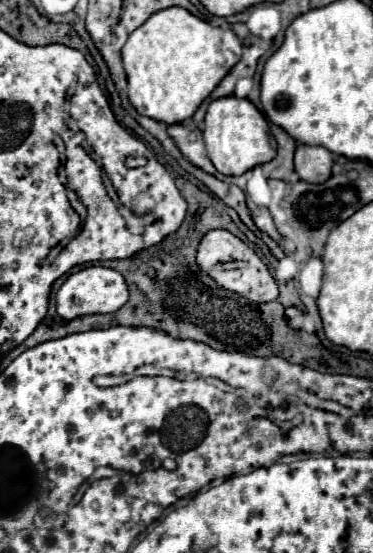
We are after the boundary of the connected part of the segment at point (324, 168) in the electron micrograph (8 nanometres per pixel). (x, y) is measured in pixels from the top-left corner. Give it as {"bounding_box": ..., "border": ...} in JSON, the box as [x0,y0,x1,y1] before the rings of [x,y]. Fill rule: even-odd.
{"bounding_box":[295,146,333,184],"border":[[[297,146],[295,172],[303,182],[323,184],[331,176],[333,154],[323,146]]]}

